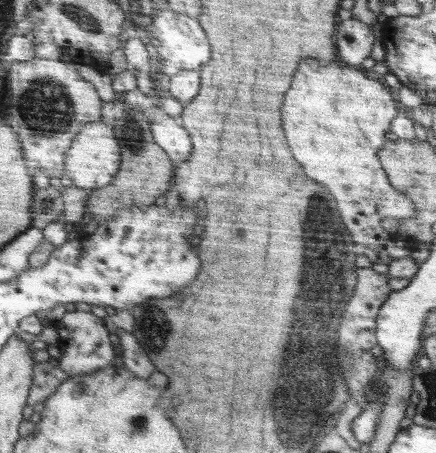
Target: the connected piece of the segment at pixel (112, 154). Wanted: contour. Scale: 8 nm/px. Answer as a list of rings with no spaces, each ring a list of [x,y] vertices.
[[[94,122],[94,126],[86,126],[82,134],[78,134],[65,157],[64,177],[70,179],[73,187],[88,190],[109,186],[118,173],[121,163],[121,150],[117,138],[112,132],[112,124]]]

